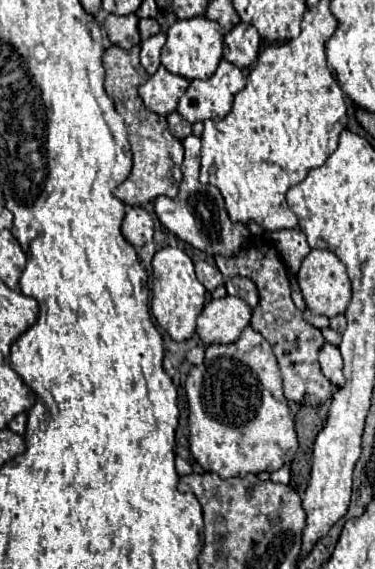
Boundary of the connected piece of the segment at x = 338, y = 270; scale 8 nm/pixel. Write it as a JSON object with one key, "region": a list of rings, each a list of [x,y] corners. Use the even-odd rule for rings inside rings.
{"region":[[[310,250],[310,254],[302,260],[302,266],[298,272],[298,284],[300,284],[306,306],[314,314],[332,318],[346,312],[350,304],[350,280],[346,274],[346,266],[330,250]]]}

